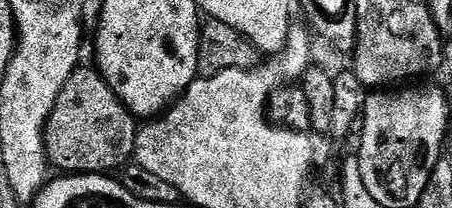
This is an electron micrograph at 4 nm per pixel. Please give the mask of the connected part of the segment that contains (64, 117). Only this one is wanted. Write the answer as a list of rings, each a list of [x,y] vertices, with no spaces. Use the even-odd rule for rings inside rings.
[[[81,65],[65,85],[48,128],[44,144],[48,162],[57,172],[69,175],[107,175],[133,162],[136,153],[137,116],[118,98],[95,66]]]

